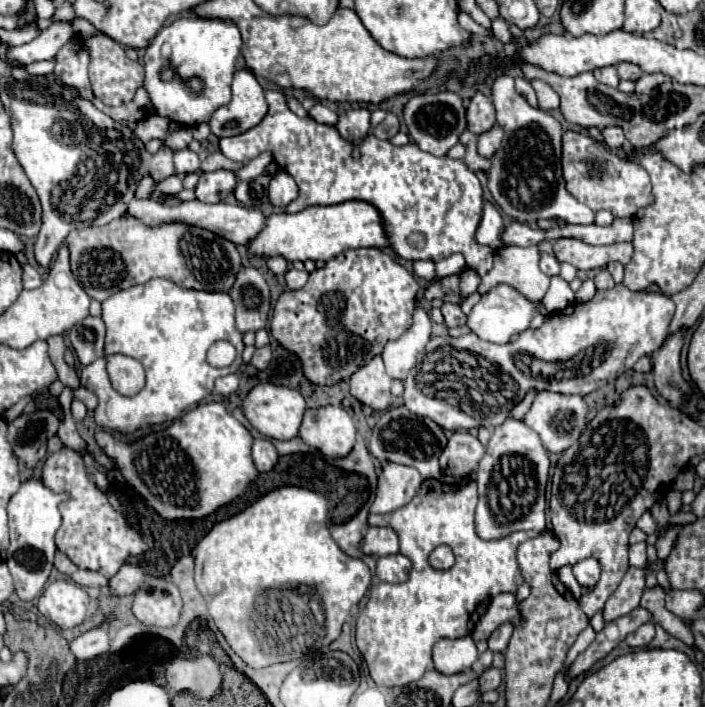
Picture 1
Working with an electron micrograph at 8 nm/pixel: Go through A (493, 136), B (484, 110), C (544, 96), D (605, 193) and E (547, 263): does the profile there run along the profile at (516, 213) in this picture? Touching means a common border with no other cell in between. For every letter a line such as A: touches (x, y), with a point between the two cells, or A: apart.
A: touches (501, 138)
B: touches (494, 108)
C: touches (544, 110)
D: touches (564, 178)
E: apart

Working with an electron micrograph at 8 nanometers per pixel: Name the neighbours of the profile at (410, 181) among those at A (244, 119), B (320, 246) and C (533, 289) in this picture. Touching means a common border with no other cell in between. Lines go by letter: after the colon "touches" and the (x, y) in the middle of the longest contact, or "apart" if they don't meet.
A: touches (255, 125)
B: touches (345, 201)
C: touches (492, 264)

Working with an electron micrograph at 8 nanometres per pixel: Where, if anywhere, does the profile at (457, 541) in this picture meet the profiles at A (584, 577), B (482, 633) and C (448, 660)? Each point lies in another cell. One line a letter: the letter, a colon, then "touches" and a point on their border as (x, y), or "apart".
A: apart
B: touches (488, 606)
C: touches (441, 639)

